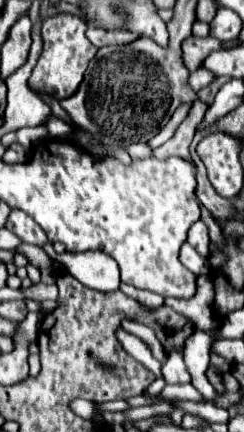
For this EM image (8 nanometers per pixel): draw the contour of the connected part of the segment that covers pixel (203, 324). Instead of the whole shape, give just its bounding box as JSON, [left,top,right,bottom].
[166,274,218,330]

